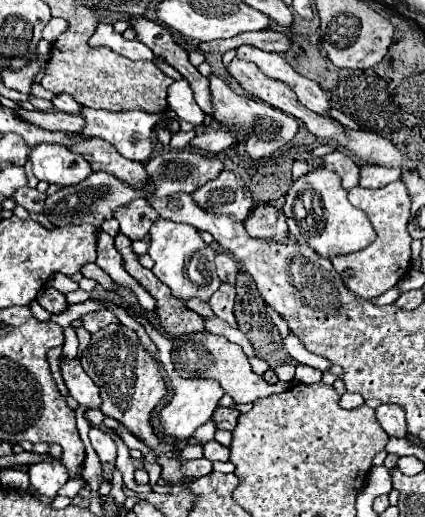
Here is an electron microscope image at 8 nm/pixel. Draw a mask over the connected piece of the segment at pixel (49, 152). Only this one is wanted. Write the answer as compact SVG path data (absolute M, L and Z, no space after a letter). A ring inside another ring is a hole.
M40 144L32 148L30 160L34 166L34 176L38 180L46 180L48 184L70 186L92 174L90 164L82 156L68 152L68 148L60 144Z

